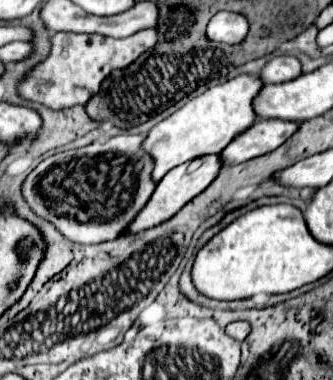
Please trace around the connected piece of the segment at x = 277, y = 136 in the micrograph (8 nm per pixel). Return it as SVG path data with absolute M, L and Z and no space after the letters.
M255 120L255 124L247 128L247 132L235 136L235 140L231 140L231 144L221 152L223 166L239 164L263 156L263 152L275 150L297 128L299 128L297 122L287 122L287 120Z

